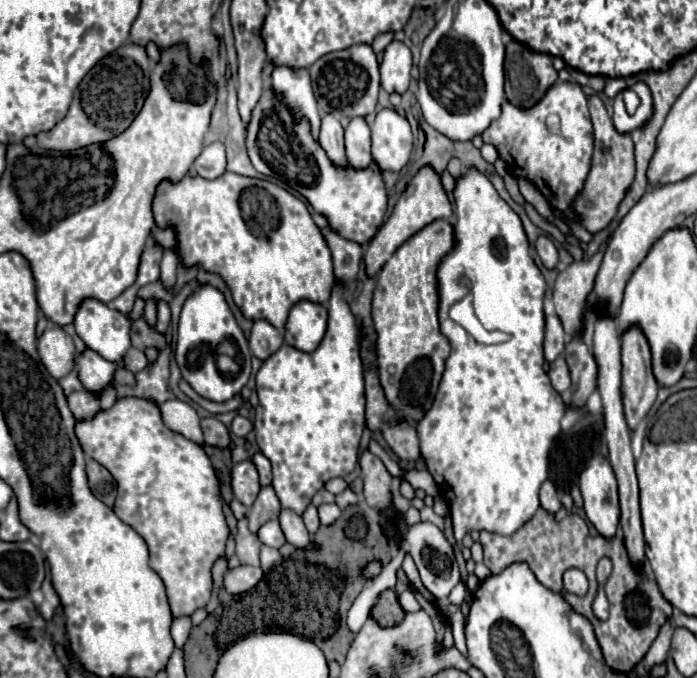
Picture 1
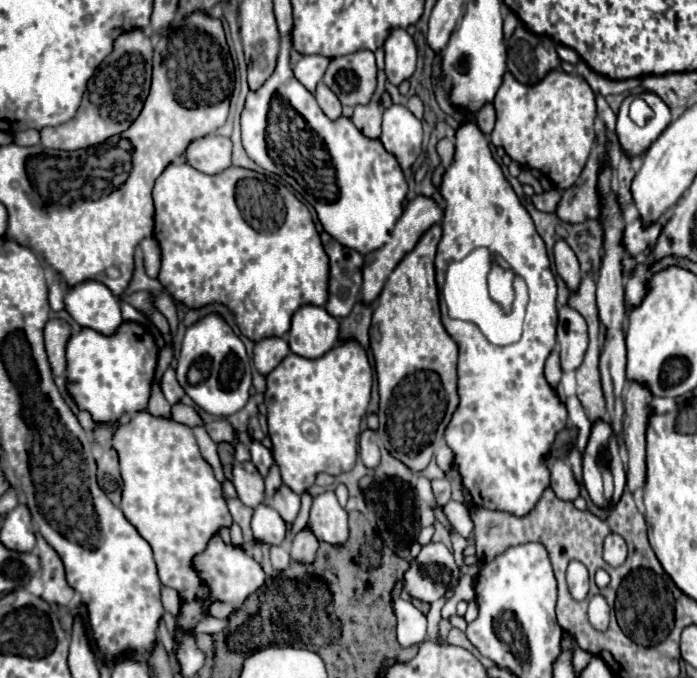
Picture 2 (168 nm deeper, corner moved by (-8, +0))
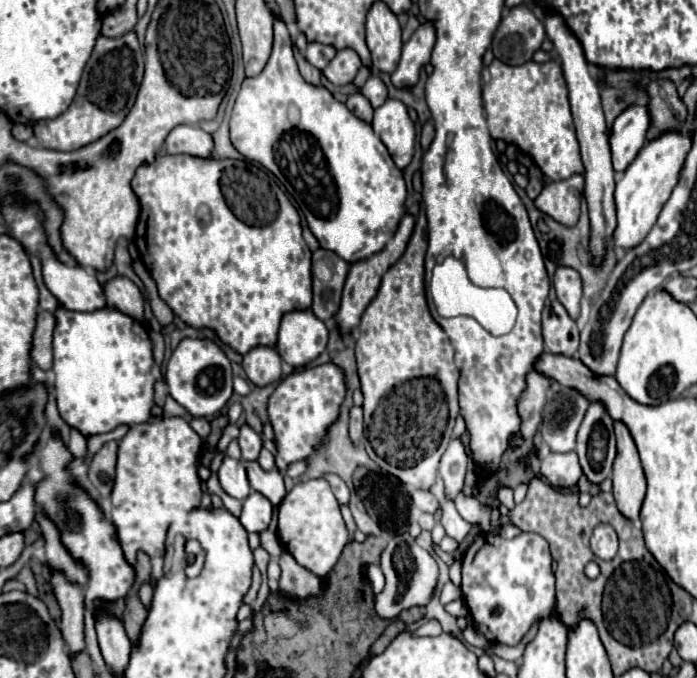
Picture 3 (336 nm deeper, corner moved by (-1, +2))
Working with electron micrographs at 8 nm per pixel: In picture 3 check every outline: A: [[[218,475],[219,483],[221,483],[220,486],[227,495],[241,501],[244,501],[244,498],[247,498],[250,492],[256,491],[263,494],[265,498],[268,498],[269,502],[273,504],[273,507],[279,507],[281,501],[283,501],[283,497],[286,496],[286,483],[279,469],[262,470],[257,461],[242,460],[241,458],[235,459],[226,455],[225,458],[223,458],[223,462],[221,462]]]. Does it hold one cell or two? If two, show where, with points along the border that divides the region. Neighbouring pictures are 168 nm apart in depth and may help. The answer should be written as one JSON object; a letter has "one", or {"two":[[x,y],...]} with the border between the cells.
{"A":{"two":[[242,460],[246,479],[252,490]]}}

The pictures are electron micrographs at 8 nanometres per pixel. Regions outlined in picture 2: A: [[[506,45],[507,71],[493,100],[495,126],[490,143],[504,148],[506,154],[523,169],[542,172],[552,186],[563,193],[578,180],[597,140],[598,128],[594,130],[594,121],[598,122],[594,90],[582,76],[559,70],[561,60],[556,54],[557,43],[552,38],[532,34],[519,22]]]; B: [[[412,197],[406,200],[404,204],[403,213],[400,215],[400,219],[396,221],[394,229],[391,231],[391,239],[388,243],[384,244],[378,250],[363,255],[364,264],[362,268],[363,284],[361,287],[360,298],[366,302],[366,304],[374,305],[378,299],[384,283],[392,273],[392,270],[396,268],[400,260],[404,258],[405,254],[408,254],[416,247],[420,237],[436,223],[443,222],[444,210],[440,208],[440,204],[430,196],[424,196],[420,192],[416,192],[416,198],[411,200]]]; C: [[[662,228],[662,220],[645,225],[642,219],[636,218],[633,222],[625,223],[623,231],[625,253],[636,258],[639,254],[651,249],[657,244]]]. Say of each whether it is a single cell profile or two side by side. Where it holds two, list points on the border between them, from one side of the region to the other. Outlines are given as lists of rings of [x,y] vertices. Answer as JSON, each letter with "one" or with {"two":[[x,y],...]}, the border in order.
{"A":{"two":[[558,69],[552,69],[538,83],[533,84],[522,83],[507,71]]},"B":"one","C":"one"}

